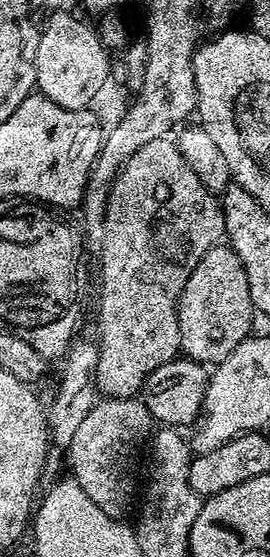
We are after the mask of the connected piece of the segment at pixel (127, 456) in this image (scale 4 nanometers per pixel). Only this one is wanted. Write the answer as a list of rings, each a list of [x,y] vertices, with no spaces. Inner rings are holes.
[[[103,397],[88,408],[85,419],[67,448],[73,479],[110,518],[126,518],[135,491],[133,459],[145,437],[150,436],[151,426],[152,417],[142,400],[135,397]]]

